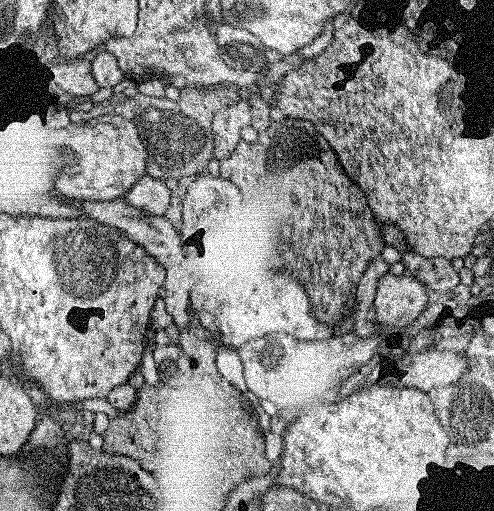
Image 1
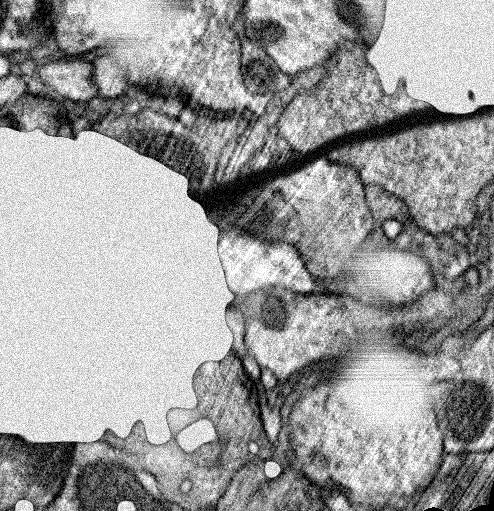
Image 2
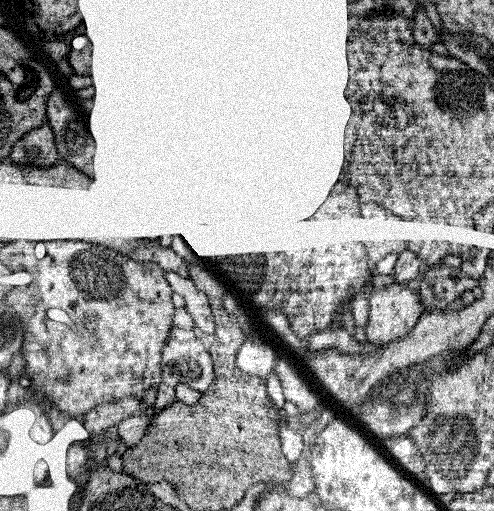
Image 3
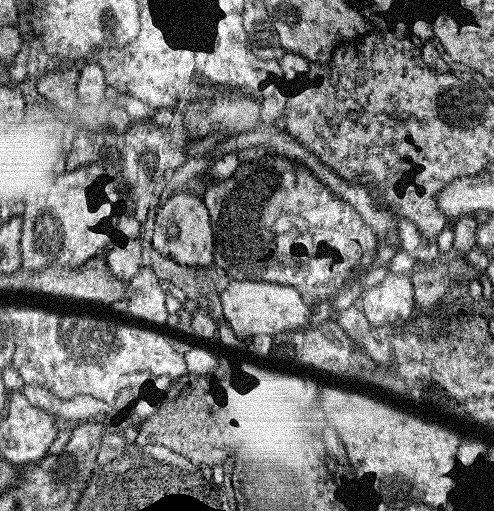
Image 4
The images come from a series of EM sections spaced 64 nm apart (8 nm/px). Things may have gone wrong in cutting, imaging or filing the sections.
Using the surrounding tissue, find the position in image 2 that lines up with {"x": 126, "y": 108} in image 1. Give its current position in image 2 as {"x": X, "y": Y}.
{"x": 133, "y": 126}

